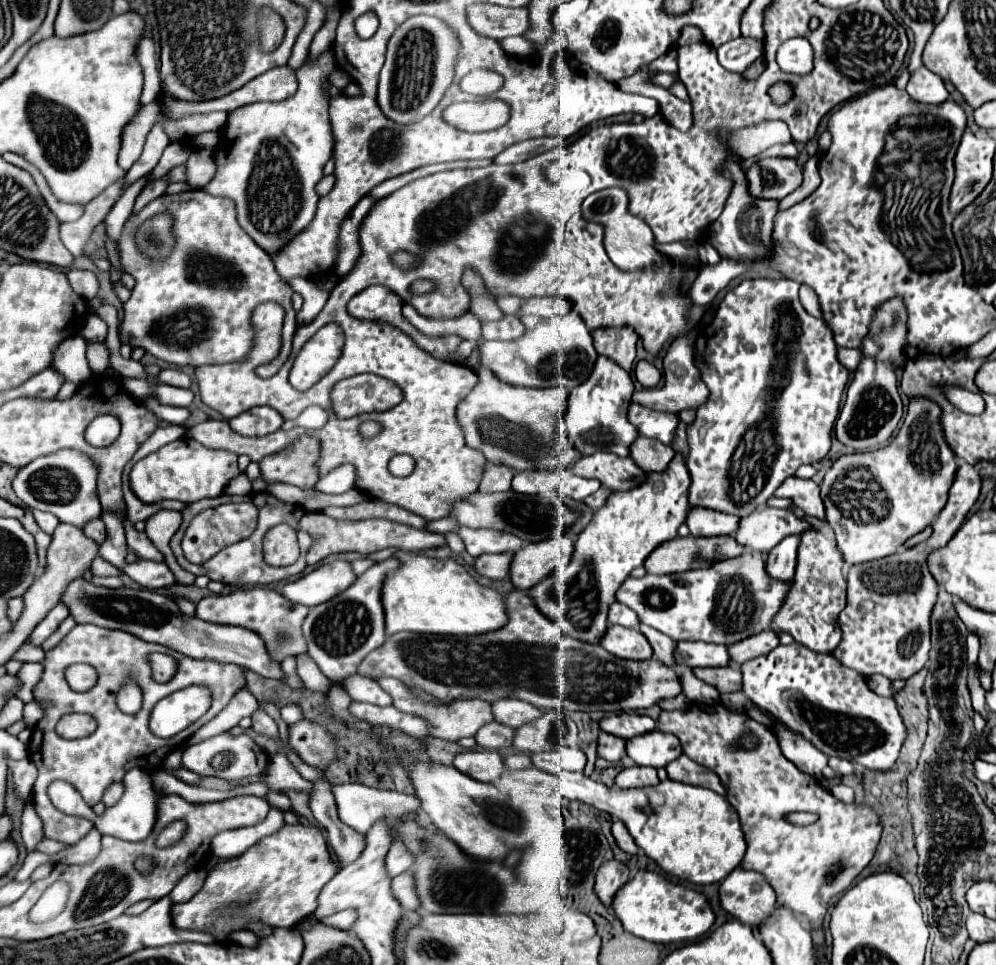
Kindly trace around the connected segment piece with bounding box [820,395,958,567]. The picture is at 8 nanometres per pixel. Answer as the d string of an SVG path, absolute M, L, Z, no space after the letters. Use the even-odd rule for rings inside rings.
M912 397L908 419L886 447L840 455L826 473L820 497L834 529L838 551L848 567L896 553L912 535L928 527L948 501L958 465L942 437L942 409L928 397Z

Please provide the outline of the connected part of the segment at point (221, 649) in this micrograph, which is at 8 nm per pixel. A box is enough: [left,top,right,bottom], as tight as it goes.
[60,577,284,679]

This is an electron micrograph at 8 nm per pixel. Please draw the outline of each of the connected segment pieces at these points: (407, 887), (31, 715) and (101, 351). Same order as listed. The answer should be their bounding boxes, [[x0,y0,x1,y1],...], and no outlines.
[[392,871,418,909],[24,701,44,725],[88,345,108,373]]

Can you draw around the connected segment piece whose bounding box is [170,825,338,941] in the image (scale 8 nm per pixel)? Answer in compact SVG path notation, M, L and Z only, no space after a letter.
M284 825L278 833L264 837L254 847L244 851L238 857L228 859L228 865L214 865L202 889L184 903L172 903L170 917L180 929L206 931L216 941L228 939L232 931L242 929L248 923L266 923L272 927L294 927L302 917L310 915L316 909L316 897L320 889L334 877L338 867L332 863L332 857L326 847L326 839L312 825Z

